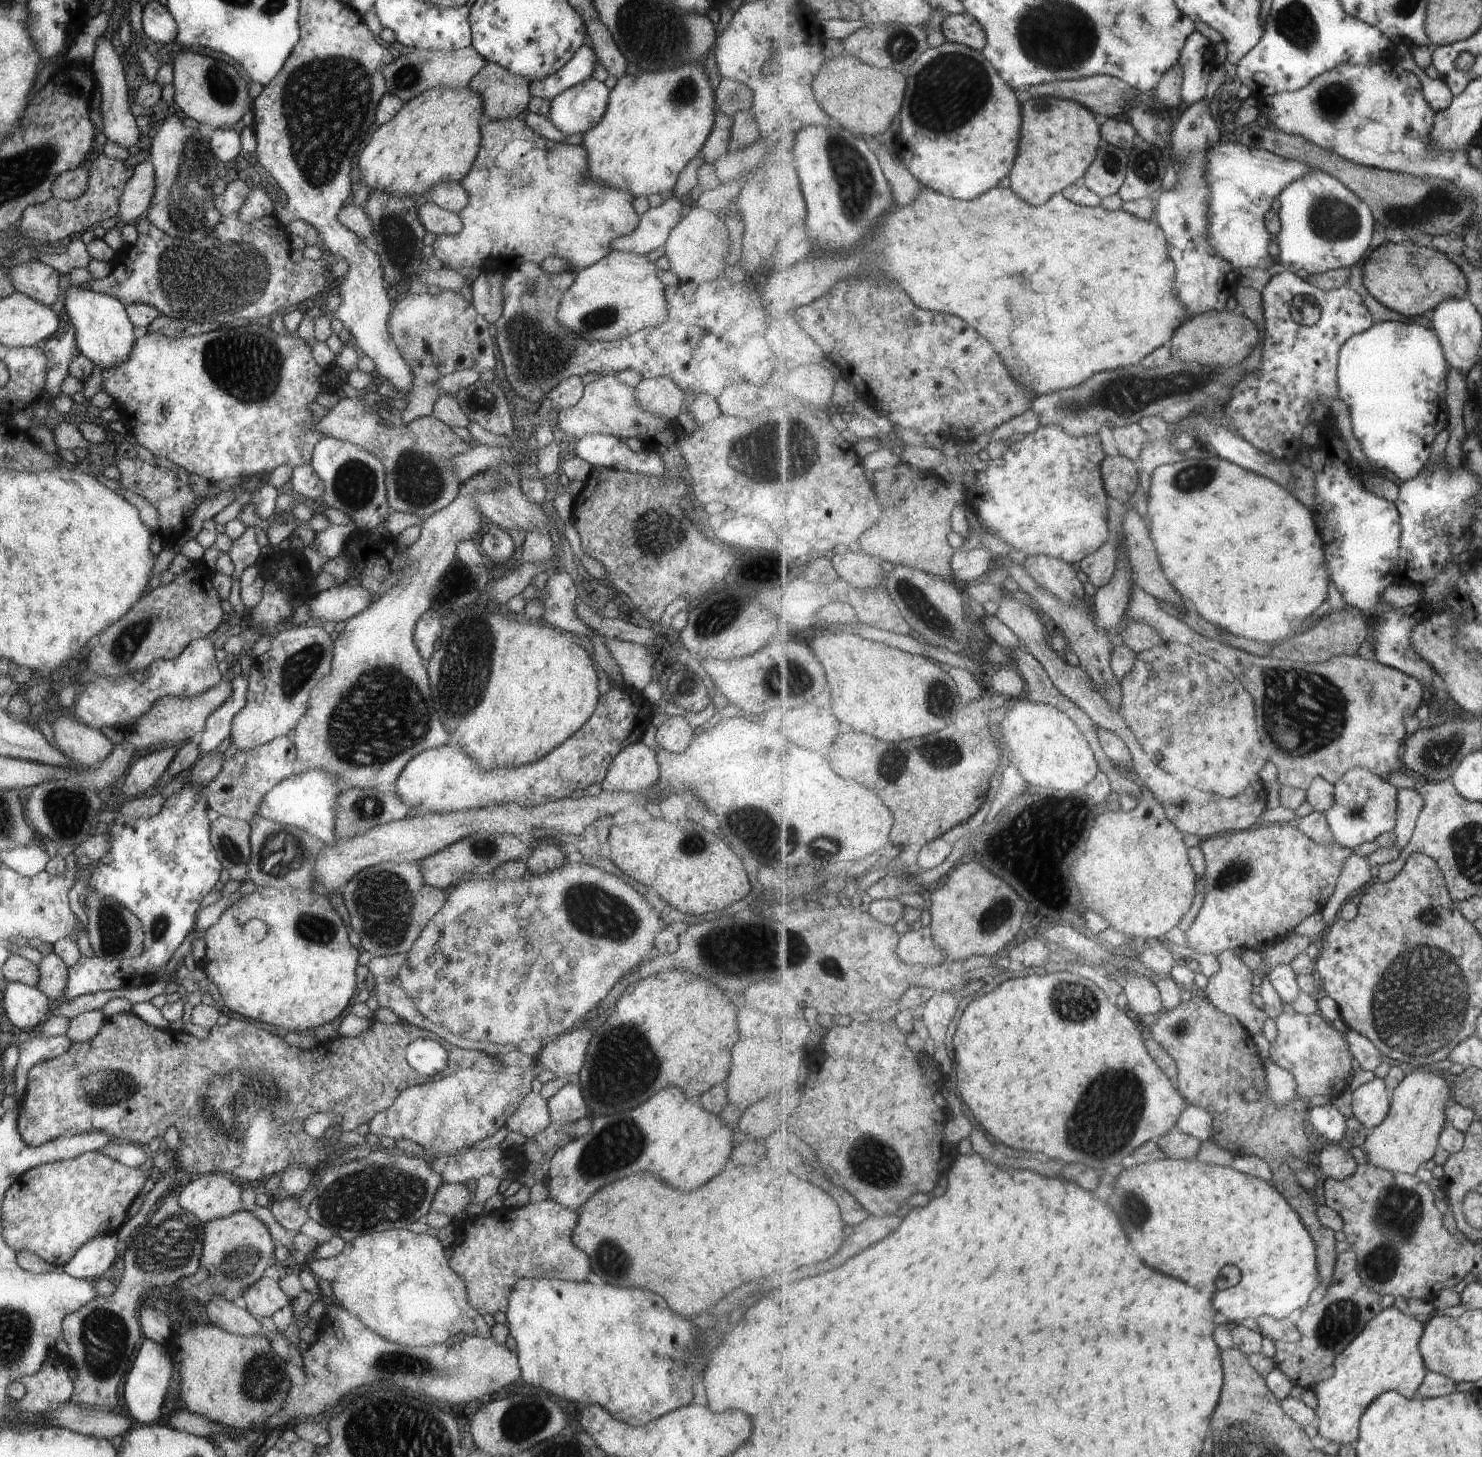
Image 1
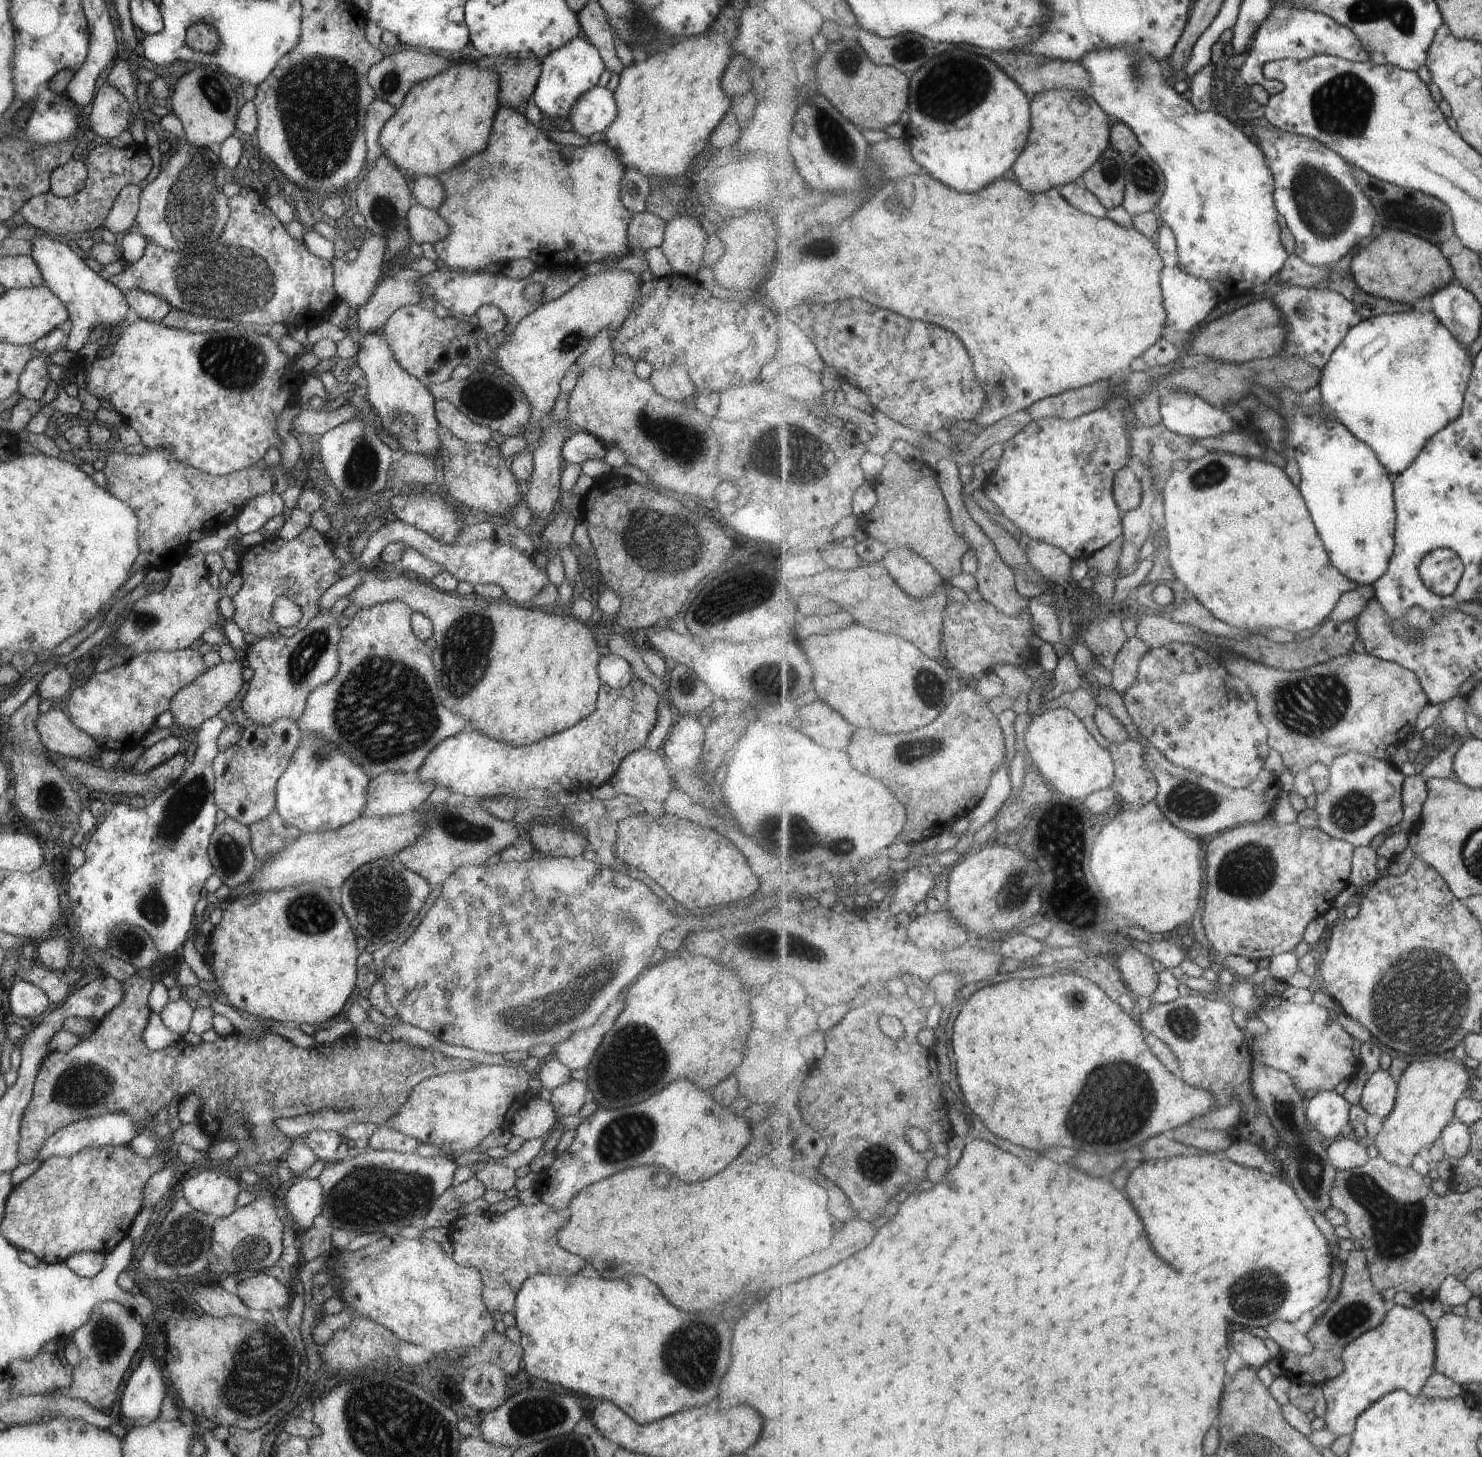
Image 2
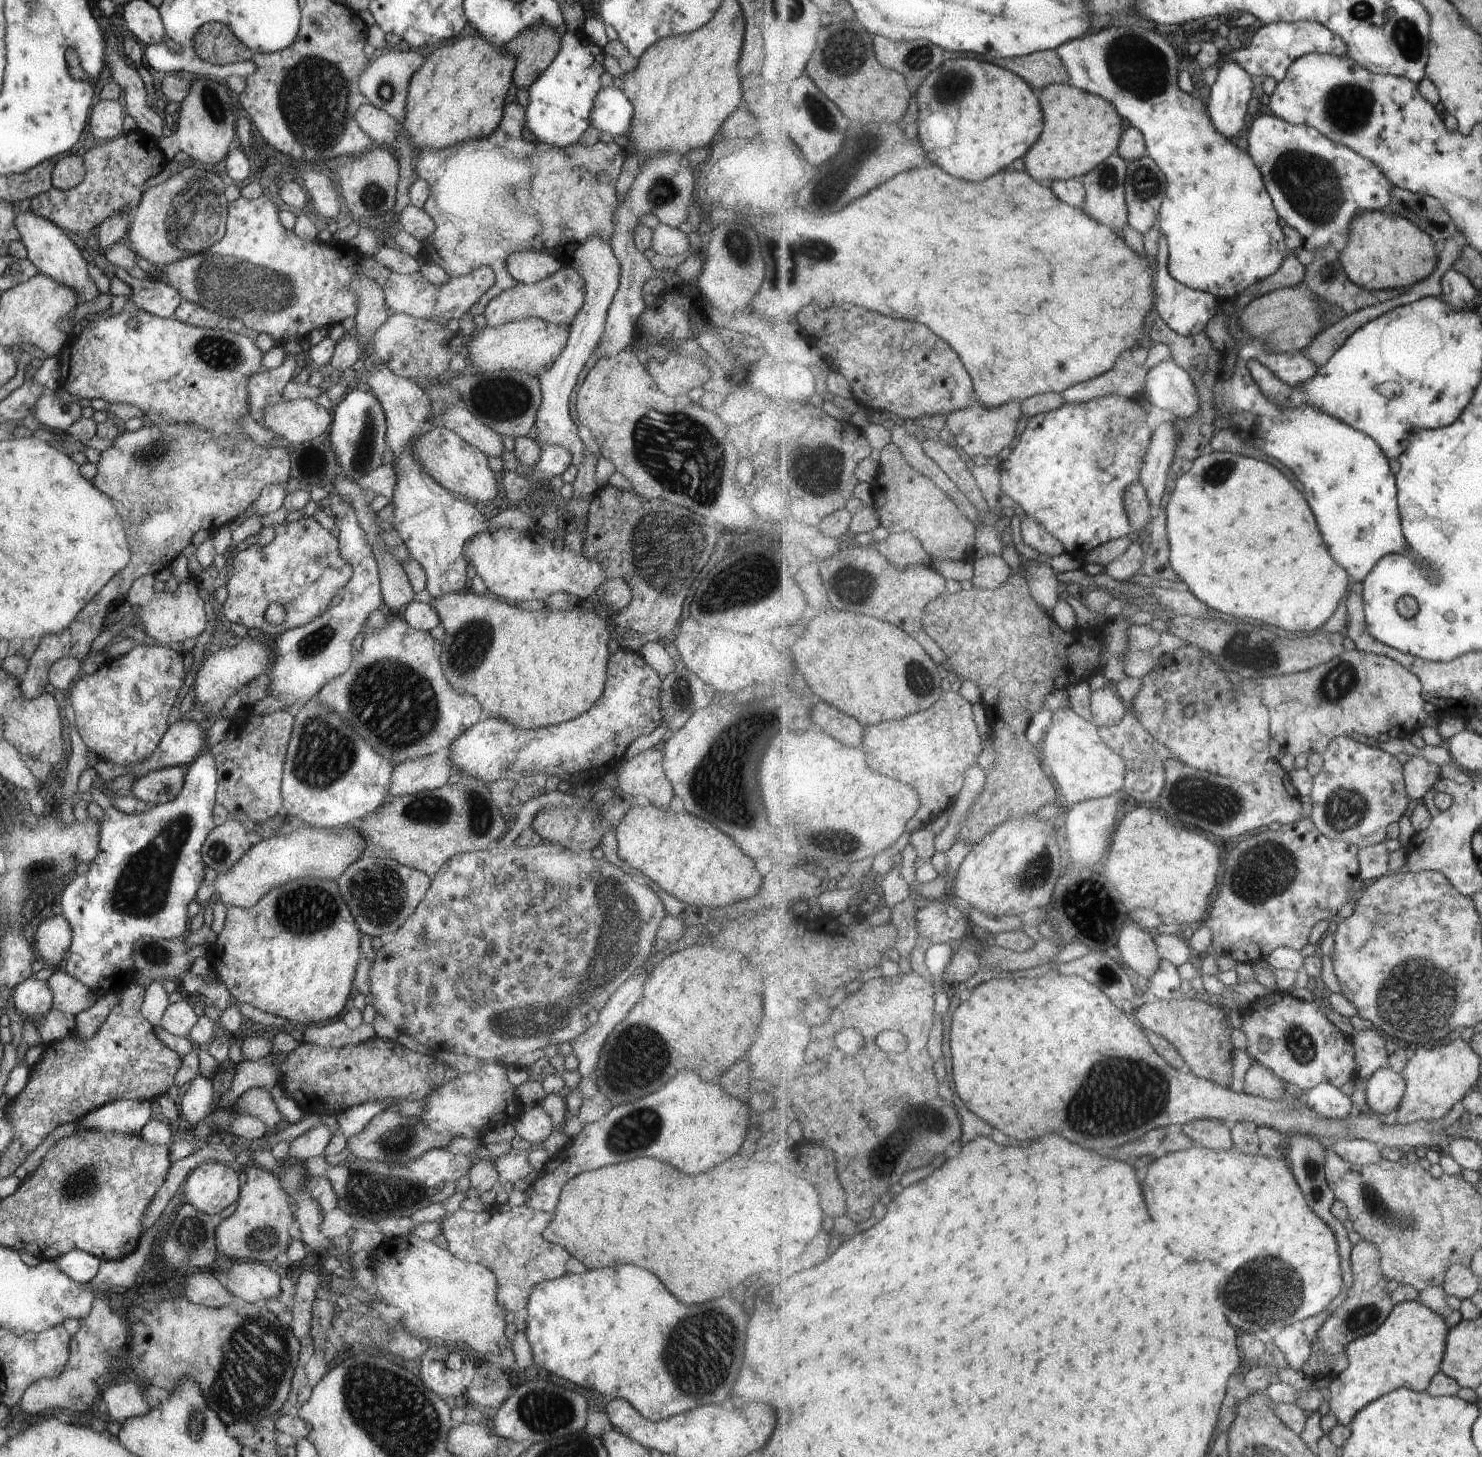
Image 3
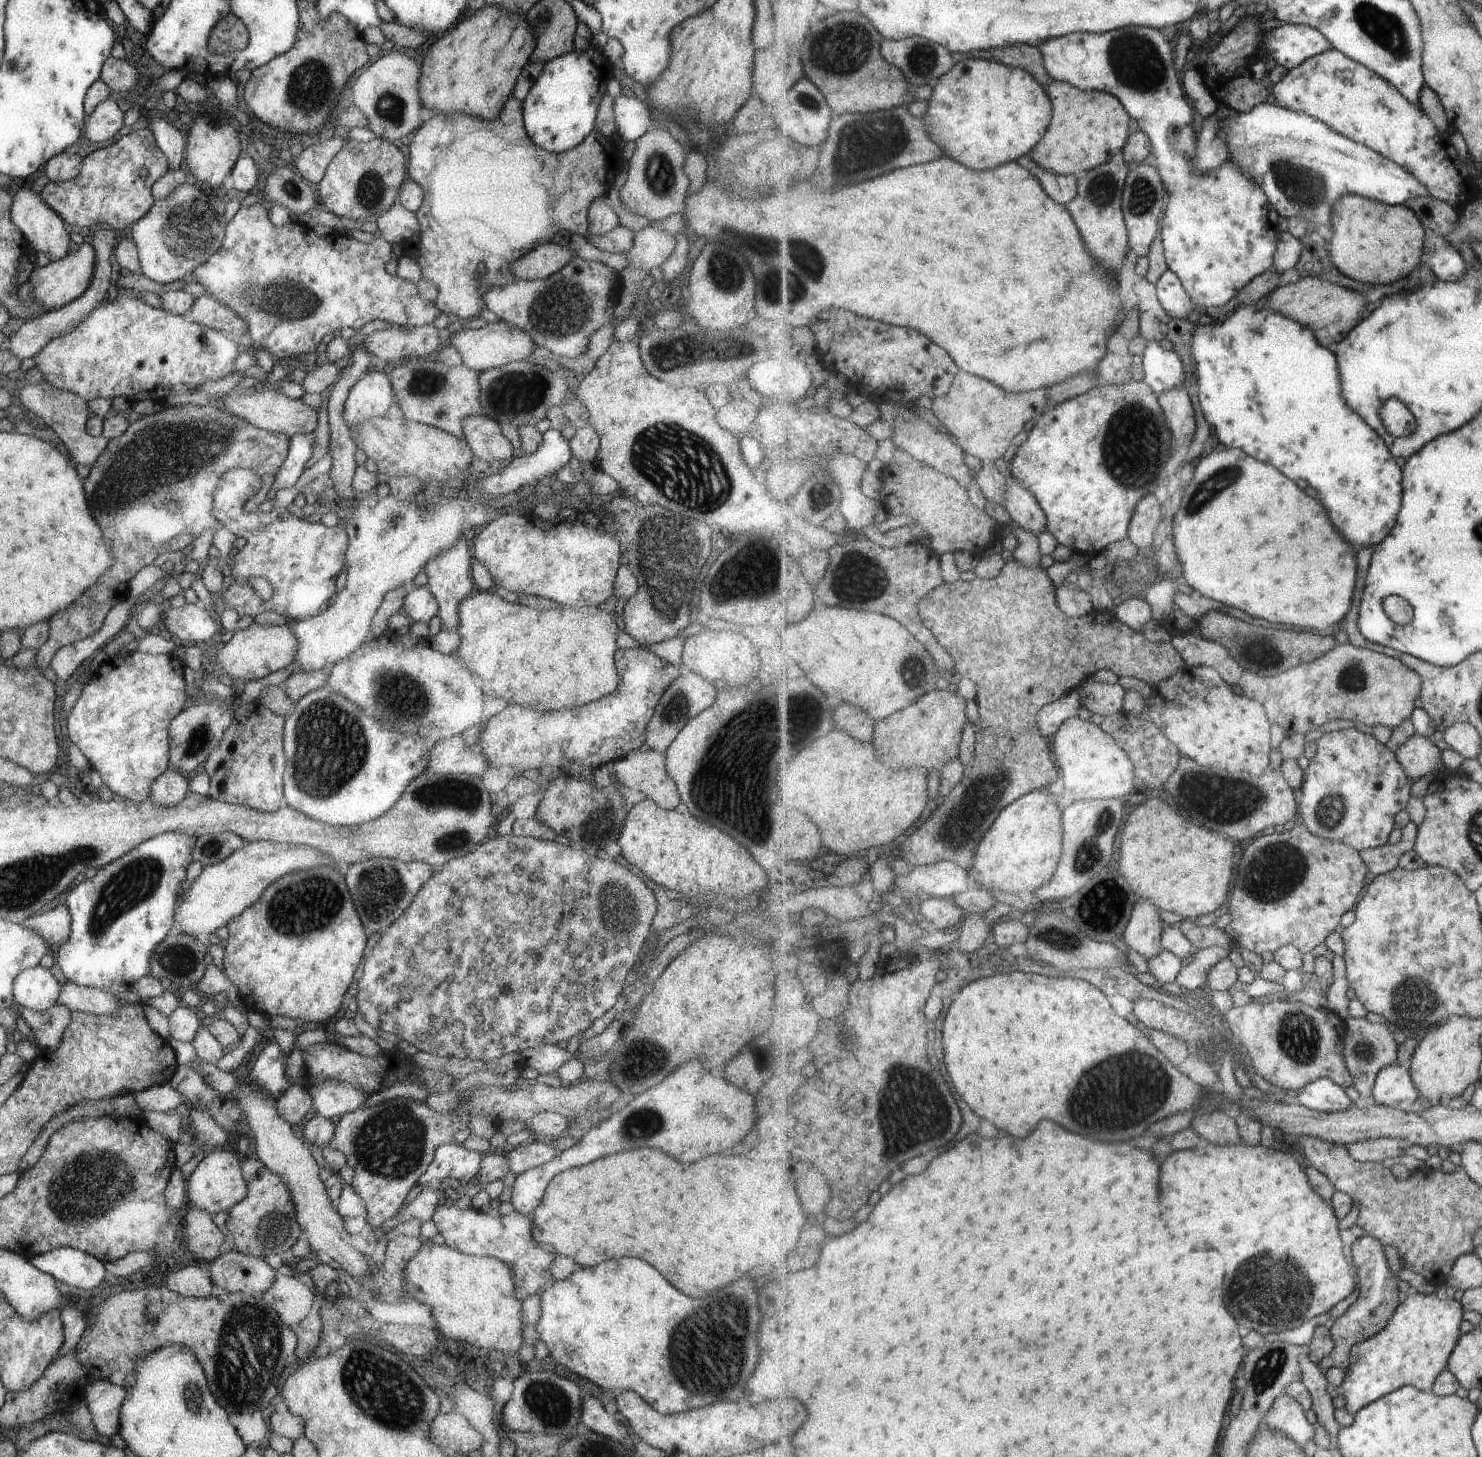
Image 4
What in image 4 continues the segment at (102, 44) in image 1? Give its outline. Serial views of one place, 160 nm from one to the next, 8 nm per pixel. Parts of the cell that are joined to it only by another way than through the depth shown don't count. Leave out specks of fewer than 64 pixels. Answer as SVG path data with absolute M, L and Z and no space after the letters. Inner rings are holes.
M102 100L85 117L82 134L89 142L105 142L121 128L122 118L123 112L113 100Z

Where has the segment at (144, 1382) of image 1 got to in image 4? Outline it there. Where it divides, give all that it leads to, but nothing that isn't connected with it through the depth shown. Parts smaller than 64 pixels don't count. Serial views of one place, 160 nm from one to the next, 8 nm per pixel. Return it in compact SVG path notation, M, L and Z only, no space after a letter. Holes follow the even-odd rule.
M99 1379L91 1381L84 1390L84 1404L91 1414L95 1430L105 1436L117 1433L119 1407L125 1400L126 1389Z

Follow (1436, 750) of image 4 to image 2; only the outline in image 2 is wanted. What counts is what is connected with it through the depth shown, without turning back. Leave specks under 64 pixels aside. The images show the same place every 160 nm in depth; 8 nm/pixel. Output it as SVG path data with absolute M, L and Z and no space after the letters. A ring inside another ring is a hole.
M1419 771L1415 775L1406 776L1404 782L1404 791L1402 792L1402 799L1404 800L1404 819L1400 822L1400 830L1411 834L1417 824L1419 824L1422 808L1424 802L1428 799L1428 781L1423 780L1419 776Z

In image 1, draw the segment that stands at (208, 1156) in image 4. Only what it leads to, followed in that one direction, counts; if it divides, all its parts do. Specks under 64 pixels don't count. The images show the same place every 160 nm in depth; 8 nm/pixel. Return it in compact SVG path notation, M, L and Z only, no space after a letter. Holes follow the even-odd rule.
M205 1173L196 1180L183 1185L176 1196L178 1205L187 1212L196 1216L199 1220L220 1219L229 1216L235 1211L241 1210L241 1187L231 1183L222 1173Z

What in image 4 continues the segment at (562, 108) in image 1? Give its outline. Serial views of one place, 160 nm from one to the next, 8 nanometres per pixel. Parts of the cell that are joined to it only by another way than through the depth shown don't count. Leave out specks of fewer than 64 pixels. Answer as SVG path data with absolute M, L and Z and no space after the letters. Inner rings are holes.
M623 94L612 100L613 122L617 136L623 141L638 139L653 127L651 115L643 101Z

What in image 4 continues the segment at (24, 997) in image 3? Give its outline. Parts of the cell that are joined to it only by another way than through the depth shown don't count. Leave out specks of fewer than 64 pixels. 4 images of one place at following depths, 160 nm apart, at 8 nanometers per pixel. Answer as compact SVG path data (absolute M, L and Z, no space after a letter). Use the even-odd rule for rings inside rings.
M35 965L19 972L12 982L12 1000L19 1006L45 1011L56 1003L60 984L47 969Z

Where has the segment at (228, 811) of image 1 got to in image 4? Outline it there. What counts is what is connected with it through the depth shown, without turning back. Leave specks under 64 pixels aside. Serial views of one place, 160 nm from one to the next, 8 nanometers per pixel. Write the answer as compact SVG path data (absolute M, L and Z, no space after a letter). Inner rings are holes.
M258 700L233 706L231 722L220 743L201 764L209 779L207 796L222 803L275 812L283 802L283 725L283 717L266 709Z

